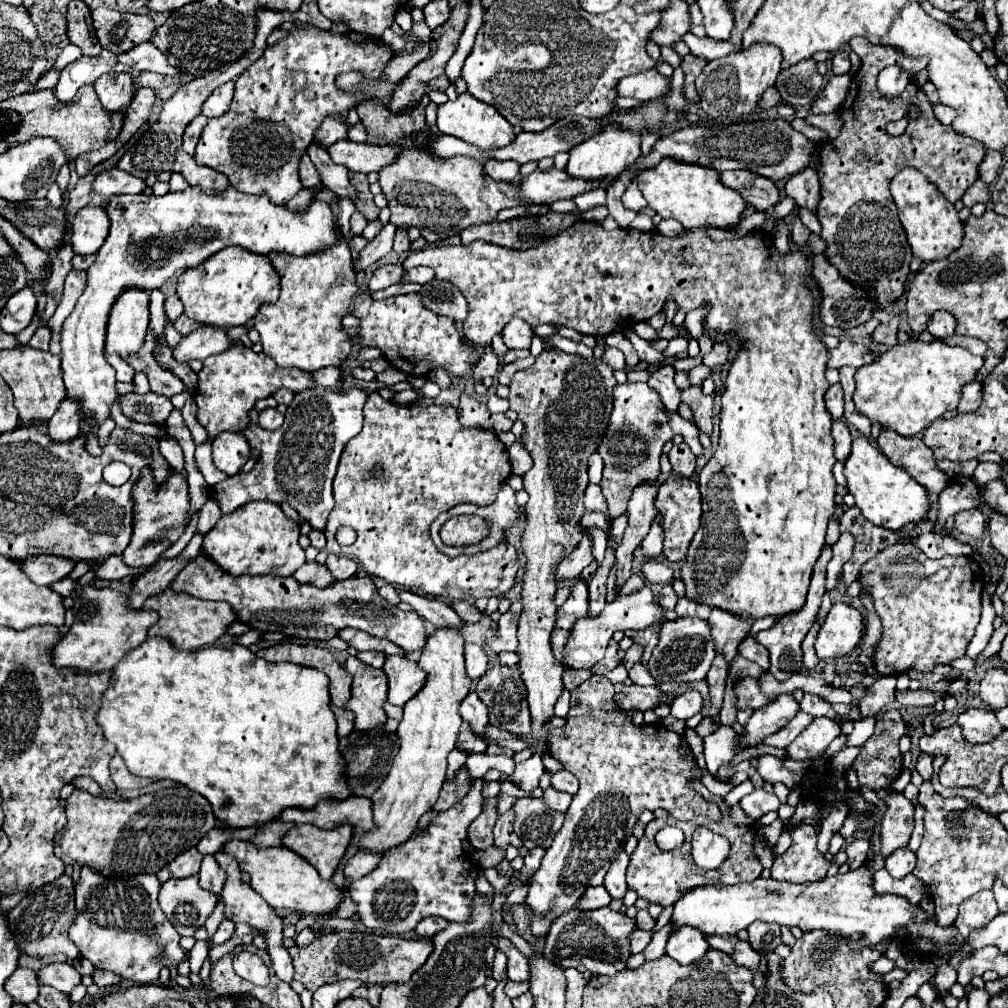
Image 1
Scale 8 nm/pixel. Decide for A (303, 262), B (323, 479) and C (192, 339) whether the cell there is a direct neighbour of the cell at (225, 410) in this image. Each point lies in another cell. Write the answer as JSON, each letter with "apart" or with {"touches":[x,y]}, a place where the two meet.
{"A":{"touches":[280,365]},"B":{"touches":[305,389]},"C":{"touches":[218,353]}}

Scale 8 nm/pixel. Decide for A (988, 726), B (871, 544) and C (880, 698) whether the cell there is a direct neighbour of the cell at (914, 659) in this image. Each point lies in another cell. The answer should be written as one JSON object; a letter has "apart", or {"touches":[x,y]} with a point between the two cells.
{"A":"apart","B":{"touches":[875,555]},"C":{"touches":[890,675]}}

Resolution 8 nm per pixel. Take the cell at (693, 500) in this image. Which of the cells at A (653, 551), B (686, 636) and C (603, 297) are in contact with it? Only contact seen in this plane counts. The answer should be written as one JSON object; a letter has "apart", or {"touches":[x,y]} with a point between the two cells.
{"A":{"touches":[662,533]},"B":"apart","C":{"touches":[700,518]}}

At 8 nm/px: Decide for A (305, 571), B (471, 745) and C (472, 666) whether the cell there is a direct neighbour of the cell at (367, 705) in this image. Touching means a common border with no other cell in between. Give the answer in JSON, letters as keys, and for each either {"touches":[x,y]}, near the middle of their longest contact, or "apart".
{"A":"apart","B":"apart","C":"apart"}

